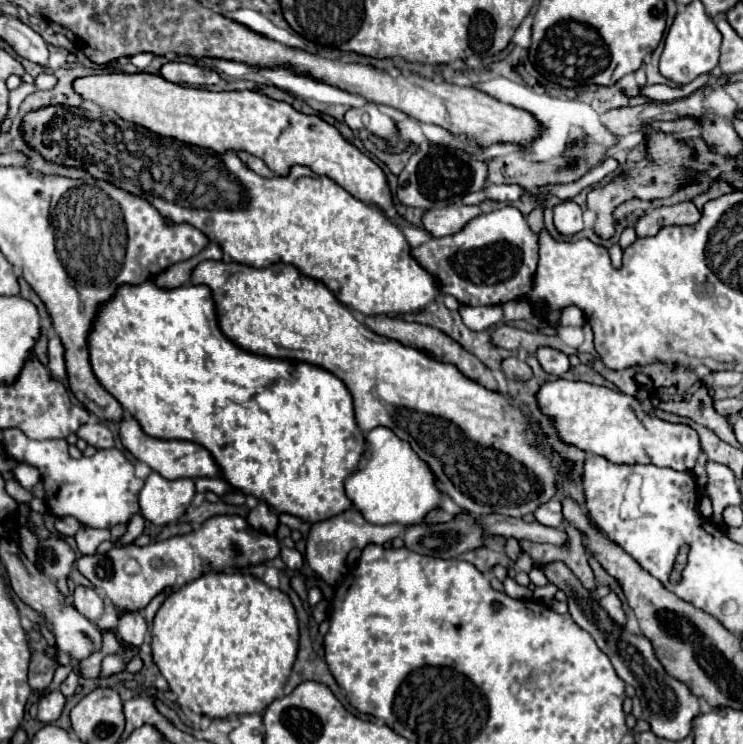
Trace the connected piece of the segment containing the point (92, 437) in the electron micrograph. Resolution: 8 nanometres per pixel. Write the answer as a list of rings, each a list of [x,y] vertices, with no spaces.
[[[87,422],[77,430],[77,436],[95,448],[113,448],[113,434],[101,422]]]

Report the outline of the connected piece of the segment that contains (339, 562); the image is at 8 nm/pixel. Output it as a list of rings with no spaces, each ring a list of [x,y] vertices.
[[[345,510],[333,518],[321,520],[311,524],[309,528],[309,536],[307,536],[307,550],[305,550],[305,558],[309,562],[309,566],[313,568],[313,572],[330,586],[339,584],[339,580],[348,573],[345,567],[345,558],[349,554],[349,550],[353,548],[365,548],[367,544],[385,544],[391,542],[393,538],[397,538],[401,534],[403,526],[401,524],[385,524],[385,526],[375,526],[369,524],[357,510]]]

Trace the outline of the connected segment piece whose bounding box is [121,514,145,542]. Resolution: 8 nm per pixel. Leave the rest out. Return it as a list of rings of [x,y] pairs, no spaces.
[[[135,514],[131,520],[129,520],[129,528],[125,532],[125,536],[121,538],[123,542],[133,542],[137,536],[141,536],[145,530],[145,518],[141,514]]]

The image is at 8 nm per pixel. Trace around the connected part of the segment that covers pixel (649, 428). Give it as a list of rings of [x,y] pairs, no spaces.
[[[559,378],[541,386],[539,406],[555,420],[561,440],[575,444],[585,452],[605,456],[617,464],[655,464],[691,472],[703,452],[699,434],[691,426],[665,422],[645,412],[635,396],[627,396],[605,386]]]

